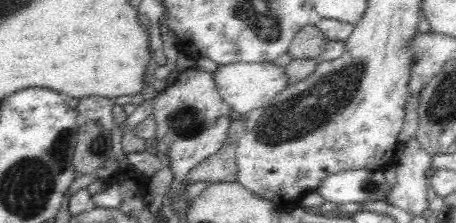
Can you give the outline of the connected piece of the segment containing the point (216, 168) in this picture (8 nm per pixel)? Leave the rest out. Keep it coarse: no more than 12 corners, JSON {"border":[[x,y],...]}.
{"border":[[236,117],[220,150],[191,168],[190,183],[237,182],[236,147],[246,121]]}

